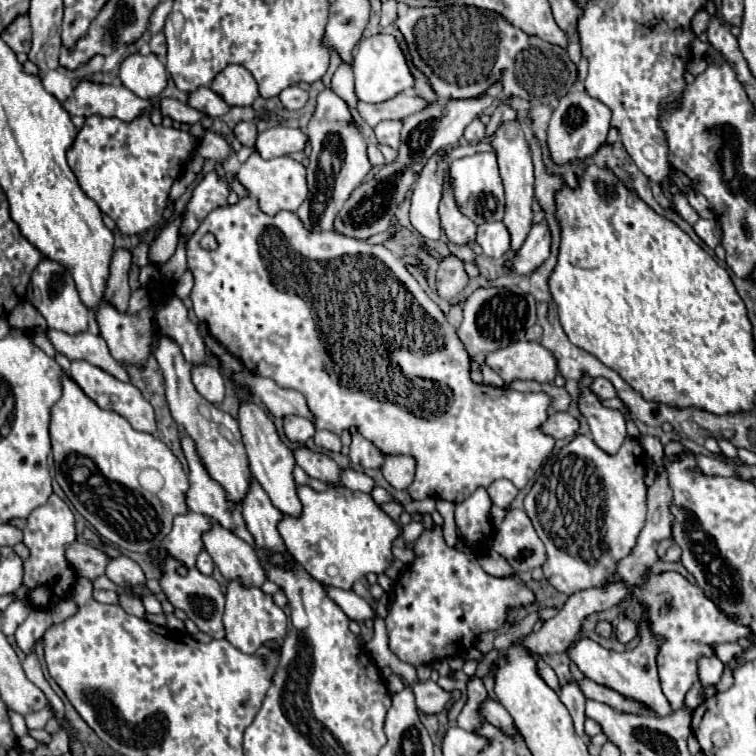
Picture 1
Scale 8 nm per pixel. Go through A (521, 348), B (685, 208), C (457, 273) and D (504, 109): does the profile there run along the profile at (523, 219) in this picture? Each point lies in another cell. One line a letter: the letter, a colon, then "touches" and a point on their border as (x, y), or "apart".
A: apart
B: apart
C: apart
D: touches (498, 128)

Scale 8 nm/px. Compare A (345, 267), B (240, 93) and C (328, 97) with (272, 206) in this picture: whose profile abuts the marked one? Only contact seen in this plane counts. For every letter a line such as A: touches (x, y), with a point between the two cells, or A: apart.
A: touches (264, 211)
B: apart
C: touches (307, 189)

